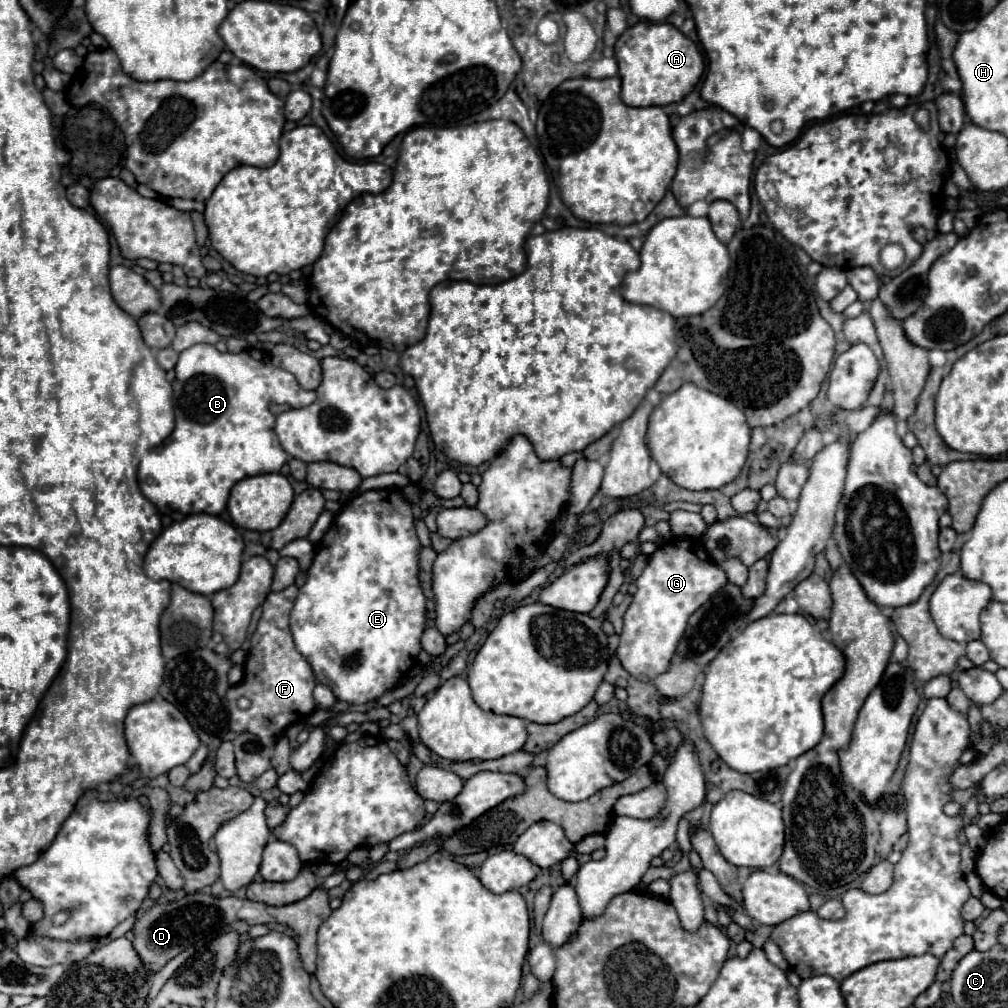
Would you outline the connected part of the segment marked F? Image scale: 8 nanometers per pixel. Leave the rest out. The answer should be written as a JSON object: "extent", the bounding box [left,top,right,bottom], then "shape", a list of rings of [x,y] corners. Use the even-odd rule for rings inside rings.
{"extent":[227,585,317,747],"shape":[[[291,585],[279,593],[271,591],[263,603],[263,615],[257,623],[257,629],[251,637],[251,649],[245,661],[245,677],[239,685],[233,685],[227,691],[227,705],[231,713],[231,731],[235,733],[255,733],[263,745],[273,747],[281,731],[289,725],[303,721],[315,709],[313,687],[317,685],[311,665],[295,649],[291,629],[289,629],[289,611],[297,599],[297,585]],[[237,699],[251,699],[249,709],[239,709]]]}

